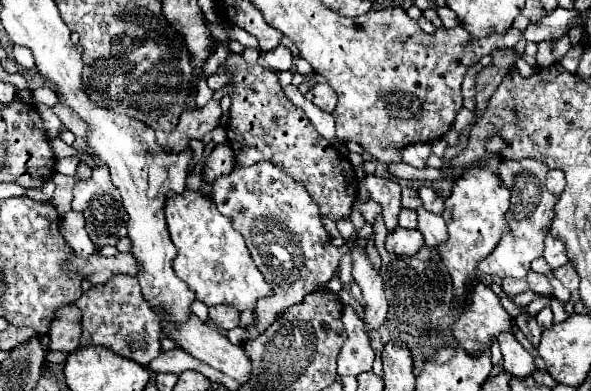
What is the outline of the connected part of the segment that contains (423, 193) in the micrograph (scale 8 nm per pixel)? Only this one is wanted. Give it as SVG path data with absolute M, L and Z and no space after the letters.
M420 186L418 192L420 192L420 198L422 198L424 208L426 208L428 212L440 214L440 212L444 210L444 198L440 198L430 186Z

